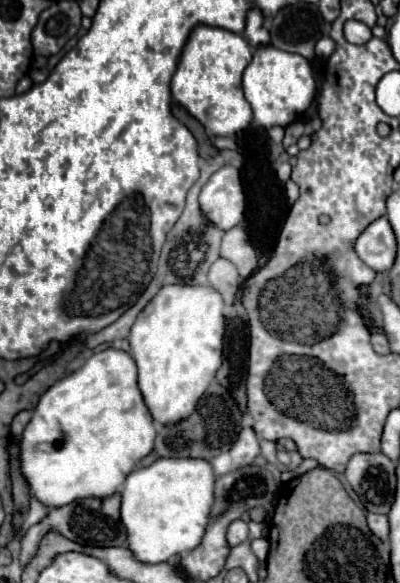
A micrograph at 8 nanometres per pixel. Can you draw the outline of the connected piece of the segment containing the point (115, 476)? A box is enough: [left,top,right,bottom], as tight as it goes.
[21,348,153,508]

